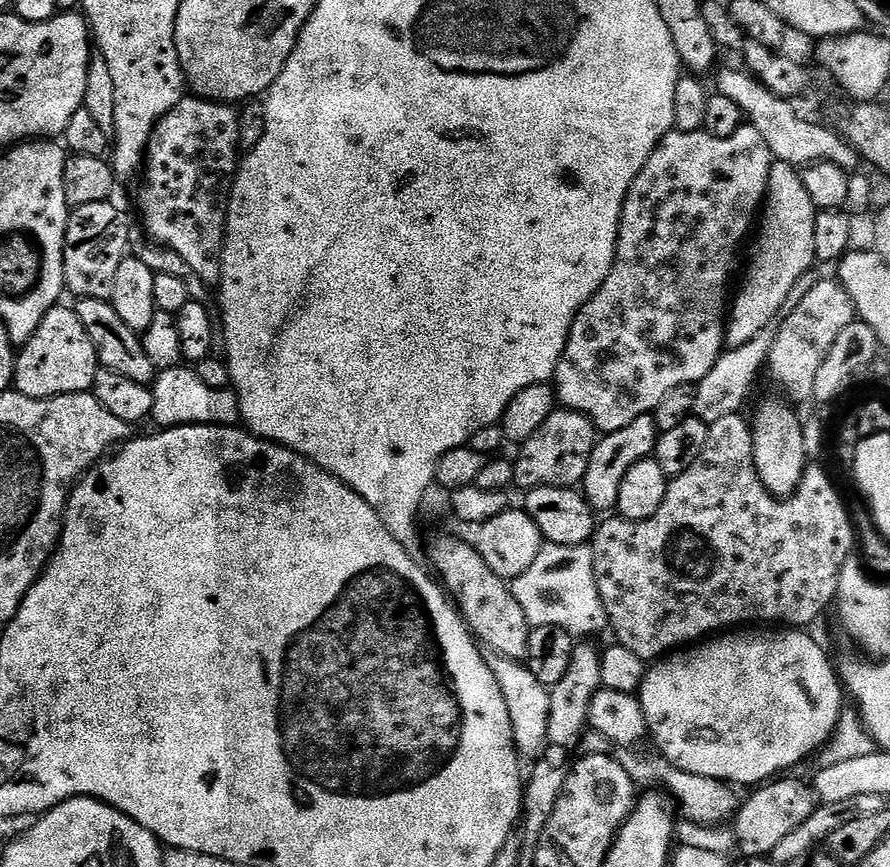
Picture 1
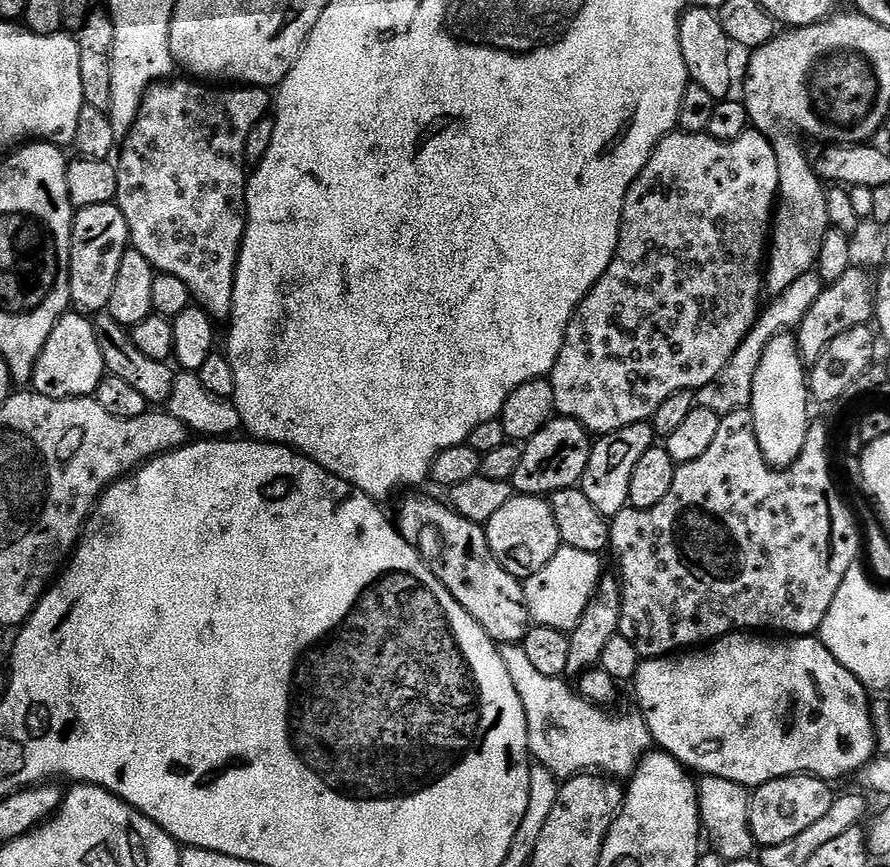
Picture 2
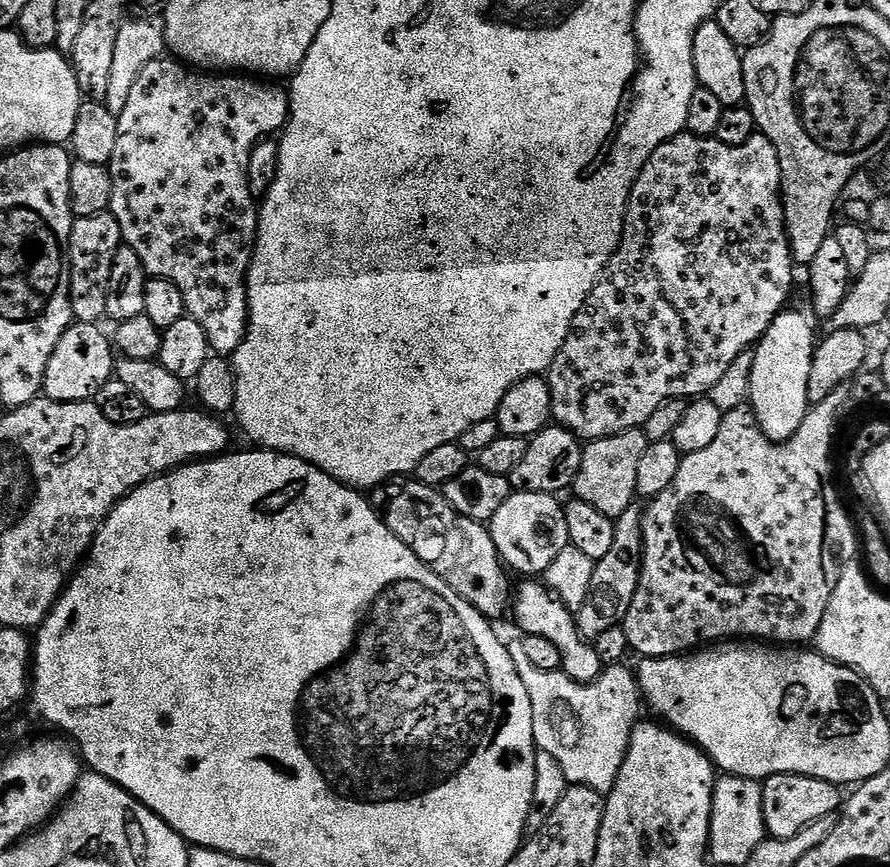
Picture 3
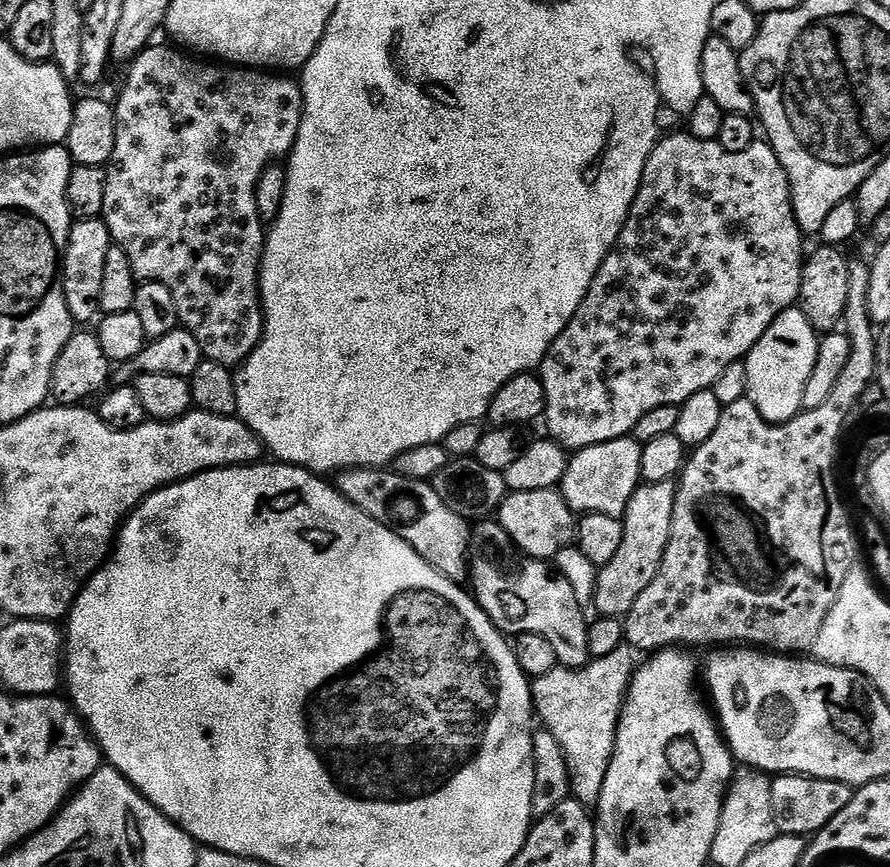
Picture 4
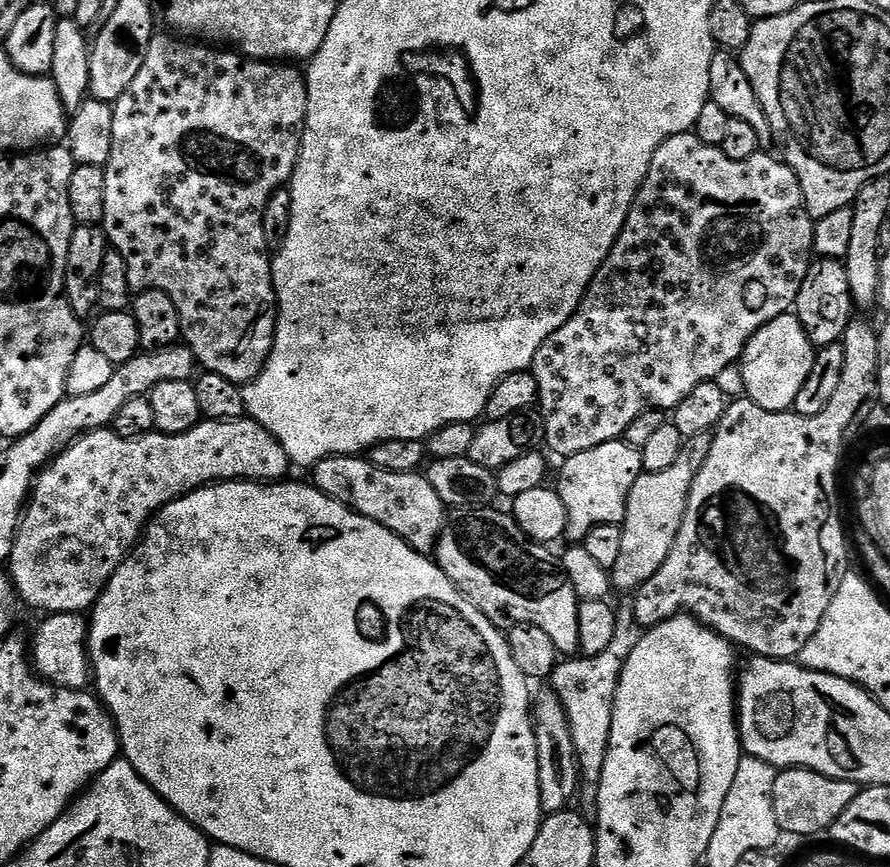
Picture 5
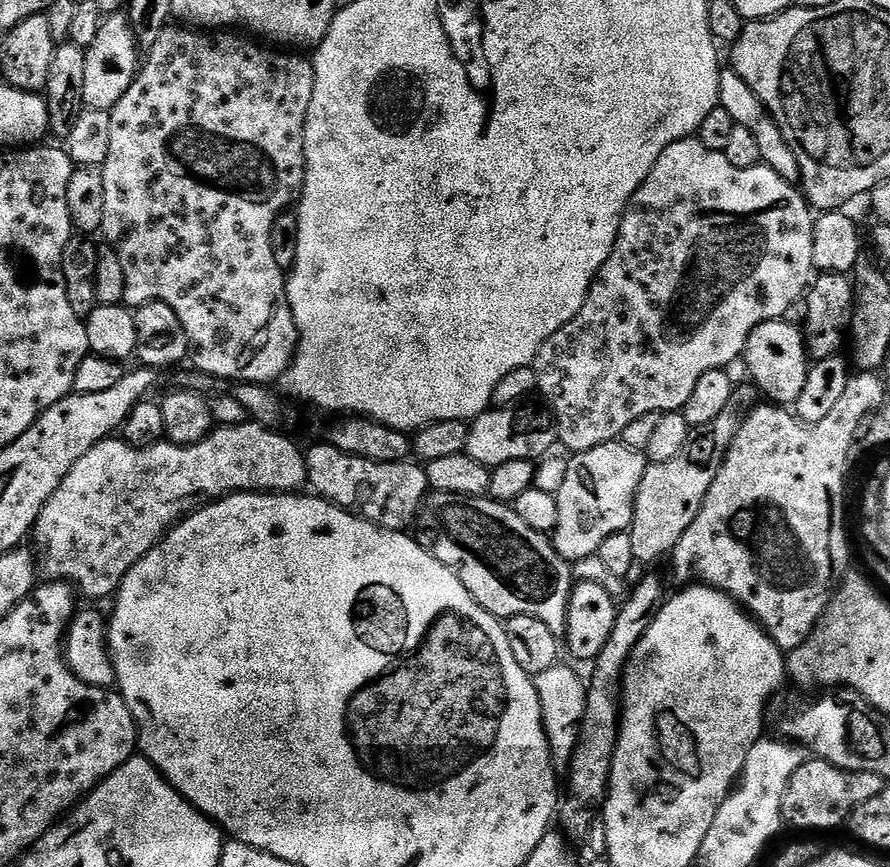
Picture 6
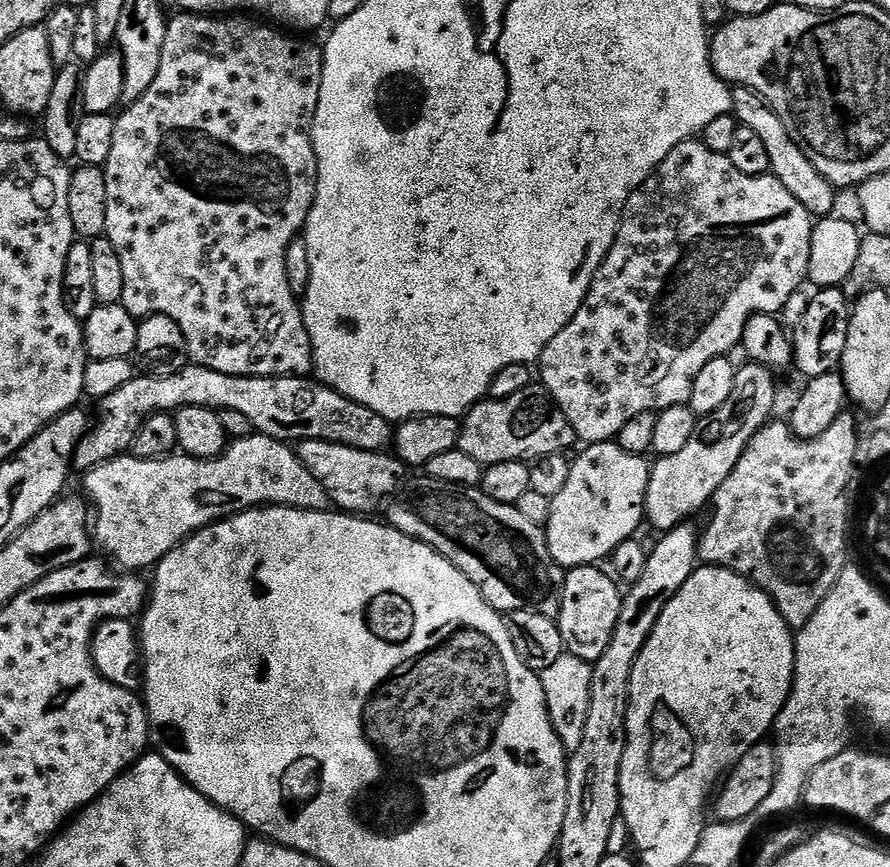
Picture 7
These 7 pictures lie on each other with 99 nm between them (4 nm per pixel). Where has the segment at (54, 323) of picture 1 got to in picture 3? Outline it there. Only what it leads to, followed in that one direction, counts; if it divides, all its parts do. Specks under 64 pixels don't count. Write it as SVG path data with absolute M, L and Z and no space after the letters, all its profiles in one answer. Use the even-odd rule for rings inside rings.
M71 324L58 338L50 363L46 365L43 395L55 404L83 404L95 401L98 390L114 376L114 345L100 324Z

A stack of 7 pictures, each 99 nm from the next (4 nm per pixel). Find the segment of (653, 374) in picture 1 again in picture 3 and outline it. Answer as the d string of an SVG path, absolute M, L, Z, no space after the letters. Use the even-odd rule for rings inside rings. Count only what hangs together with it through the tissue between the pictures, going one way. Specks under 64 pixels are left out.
M681 134L668 140L642 166L628 199L624 215L624 229L620 244L604 272L596 280L594 290L586 298L582 310L572 319L566 342L554 358L546 373L552 399L552 419L557 425L570 430L581 441L591 442L607 436L629 432L631 428L643 429L646 418L667 400L688 400L709 395L716 382L722 378L739 355L760 343L774 318L785 311L788 295L792 292L792 268L794 261L788 249L788 231L784 225L784 205L780 190L780 163L774 146L759 134L742 146L726 146L714 138Z

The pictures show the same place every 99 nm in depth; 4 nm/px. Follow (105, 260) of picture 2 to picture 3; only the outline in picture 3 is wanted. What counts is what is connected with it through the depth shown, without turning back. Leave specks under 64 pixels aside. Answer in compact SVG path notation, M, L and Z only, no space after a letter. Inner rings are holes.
M111 211L94 214L90 218L75 217L70 230L68 261L70 262L70 306L77 324L100 324L106 317L106 293L110 287L110 273L114 254L122 247L120 227Z

